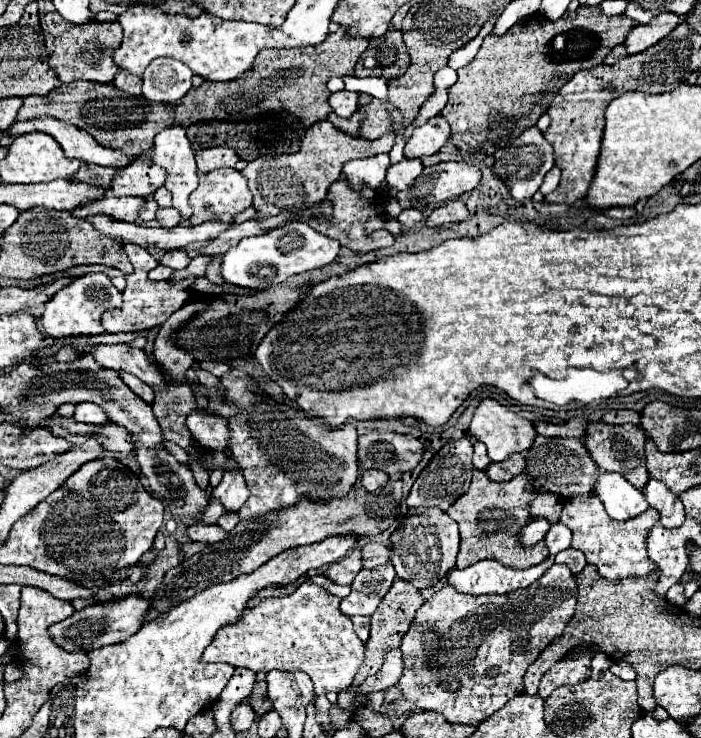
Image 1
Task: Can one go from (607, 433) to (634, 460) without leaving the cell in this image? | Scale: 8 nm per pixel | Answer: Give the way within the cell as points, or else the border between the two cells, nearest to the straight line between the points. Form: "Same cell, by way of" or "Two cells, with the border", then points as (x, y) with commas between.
Same cell, by way of (624, 447)

